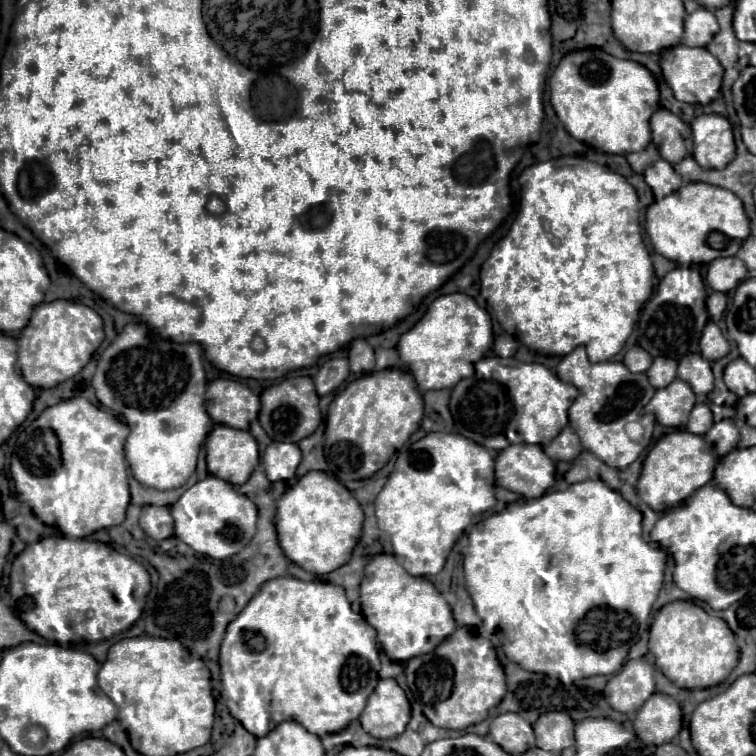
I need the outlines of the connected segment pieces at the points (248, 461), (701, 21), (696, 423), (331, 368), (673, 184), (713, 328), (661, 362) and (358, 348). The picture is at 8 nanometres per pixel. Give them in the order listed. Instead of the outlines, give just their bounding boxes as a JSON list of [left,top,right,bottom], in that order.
[[206,426,258,486],[684,8,718,46],[688,404,714,434],[314,358,348,396],[644,160,682,200],[700,320,730,362],[646,358,678,388],[348,338,374,374]]

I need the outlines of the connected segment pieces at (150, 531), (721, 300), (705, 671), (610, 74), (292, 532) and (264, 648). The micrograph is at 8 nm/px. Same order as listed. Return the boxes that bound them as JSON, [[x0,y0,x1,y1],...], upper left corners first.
[[140,506,174,540],[706,292,726,322],[648,600,740,688],[550,48,660,154],[276,472,364,574],[220,576,380,736]]

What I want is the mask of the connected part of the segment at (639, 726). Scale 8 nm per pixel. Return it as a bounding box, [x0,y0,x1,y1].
[634,692,682,744]

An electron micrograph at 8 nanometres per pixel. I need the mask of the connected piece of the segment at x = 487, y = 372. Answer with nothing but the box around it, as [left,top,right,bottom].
[450,356,578,452]

